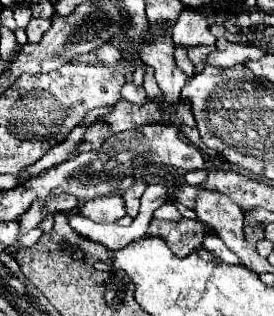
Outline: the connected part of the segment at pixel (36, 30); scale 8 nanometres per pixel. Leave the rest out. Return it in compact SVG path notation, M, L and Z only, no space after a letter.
M32 19L26 29L26 35L30 41L38 41L46 29L50 29L50 19Z

